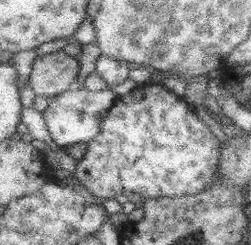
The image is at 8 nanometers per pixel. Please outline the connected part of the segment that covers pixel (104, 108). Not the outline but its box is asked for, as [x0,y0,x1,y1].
[43,88,118,148]

